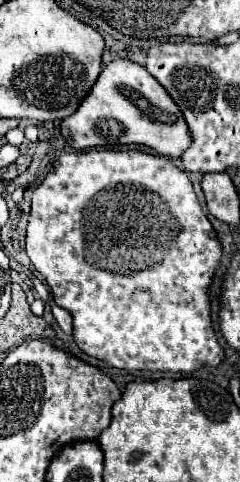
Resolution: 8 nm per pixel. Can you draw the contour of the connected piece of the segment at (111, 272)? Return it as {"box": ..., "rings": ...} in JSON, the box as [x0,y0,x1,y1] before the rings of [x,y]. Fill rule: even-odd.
{"box":[27,149,223,371],"rings":[[[91,149],[87,153],[63,153],[53,169],[47,173],[43,183],[33,191],[31,201],[31,213],[27,223],[27,255],[37,269],[37,273],[45,279],[49,285],[53,299],[59,307],[71,313],[73,317],[73,341],[77,347],[101,361],[107,361],[109,365],[117,369],[127,371],[195,371],[203,365],[219,365],[223,359],[223,349],[217,343],[215,331],[211,327],[211,315],[209,315],[209,293],[207,287],[211,283],[211,277],[219,265],[221,259],[221,243],[215,237],[215,231],[205,217],[197,195],[193,191],[193,185],[185,171],[181,171],[171,159],[163,155],[151,155],[143,151],[109,151],[109,149]]]}

